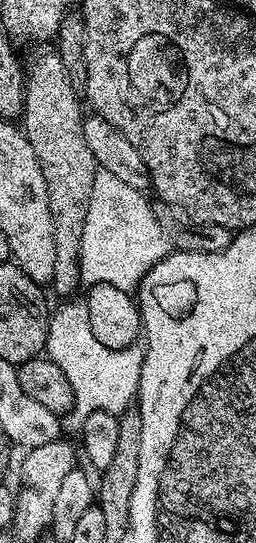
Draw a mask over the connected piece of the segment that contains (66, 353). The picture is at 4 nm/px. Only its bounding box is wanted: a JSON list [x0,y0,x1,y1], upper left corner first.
[44,300,145,415]

